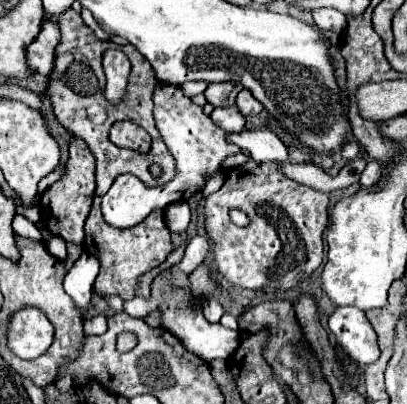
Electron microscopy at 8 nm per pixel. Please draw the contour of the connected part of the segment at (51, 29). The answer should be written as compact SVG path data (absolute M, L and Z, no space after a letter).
M44 22L38 38L28 46L28 62L42 76L50 76L56 58L56 46L60 42L60 30L56 22Z

